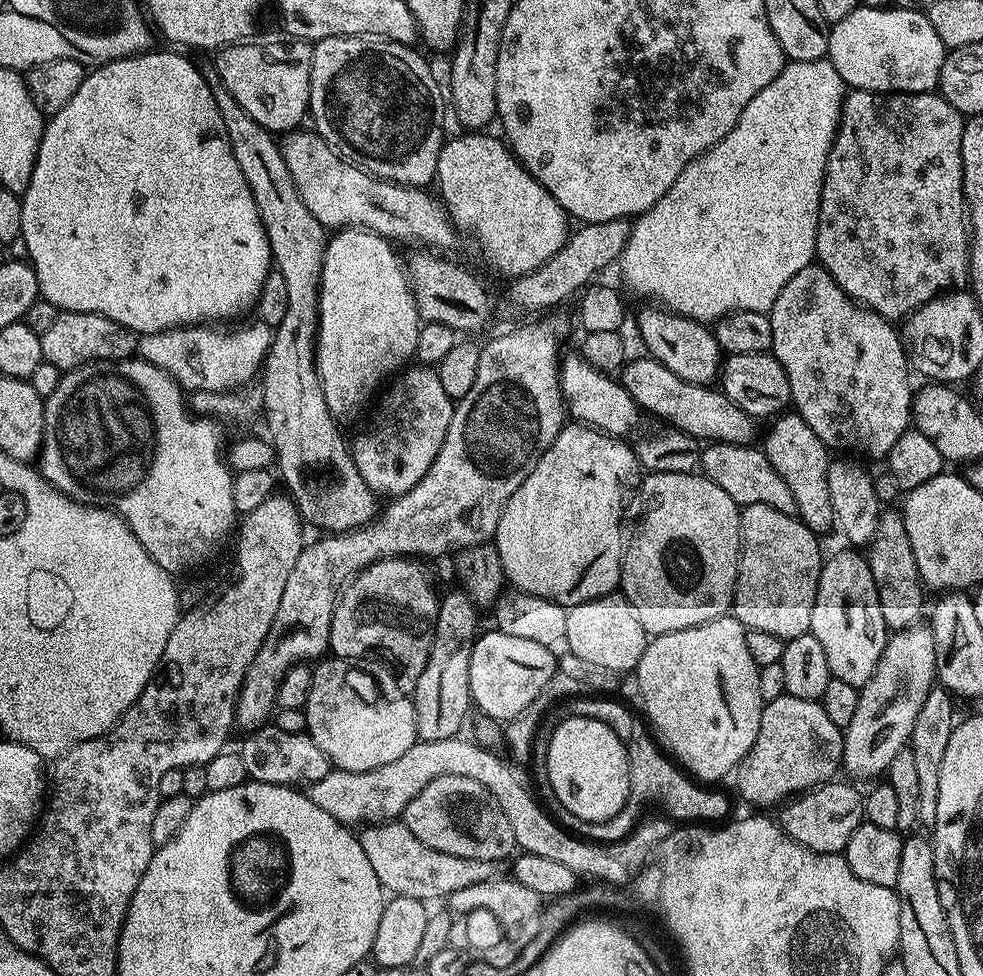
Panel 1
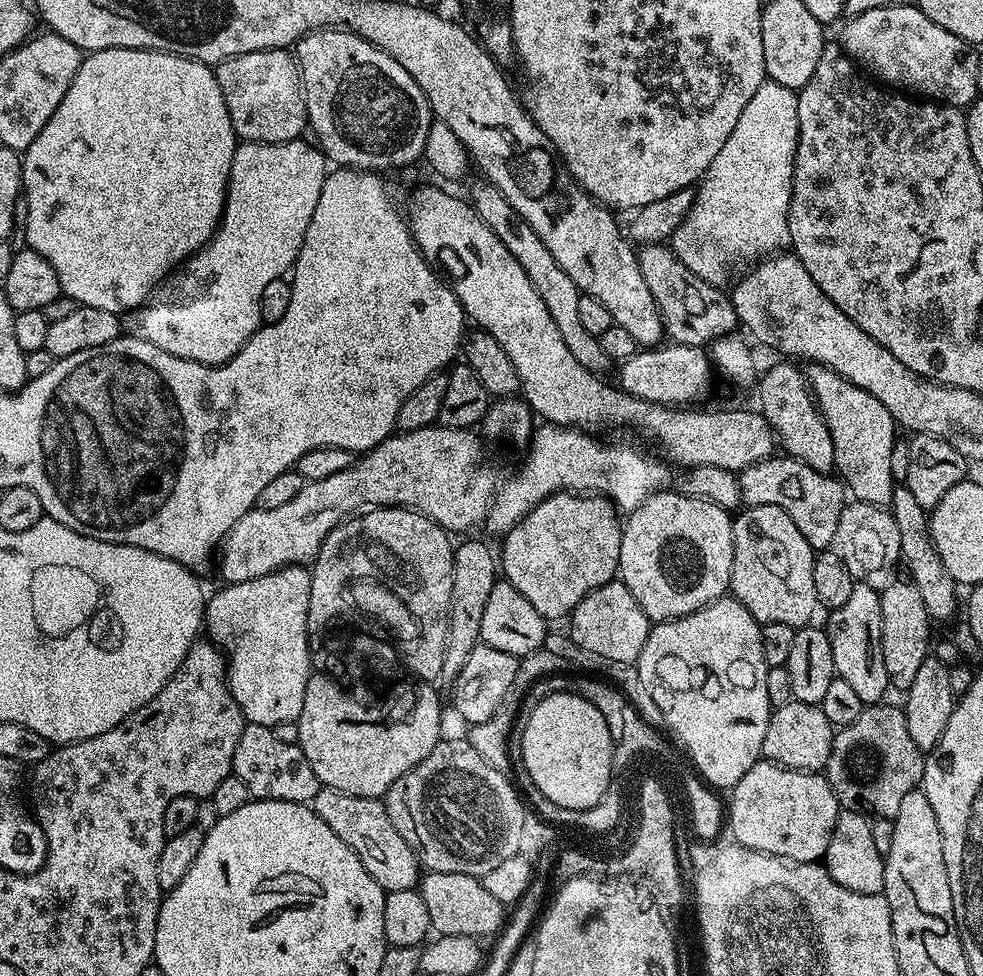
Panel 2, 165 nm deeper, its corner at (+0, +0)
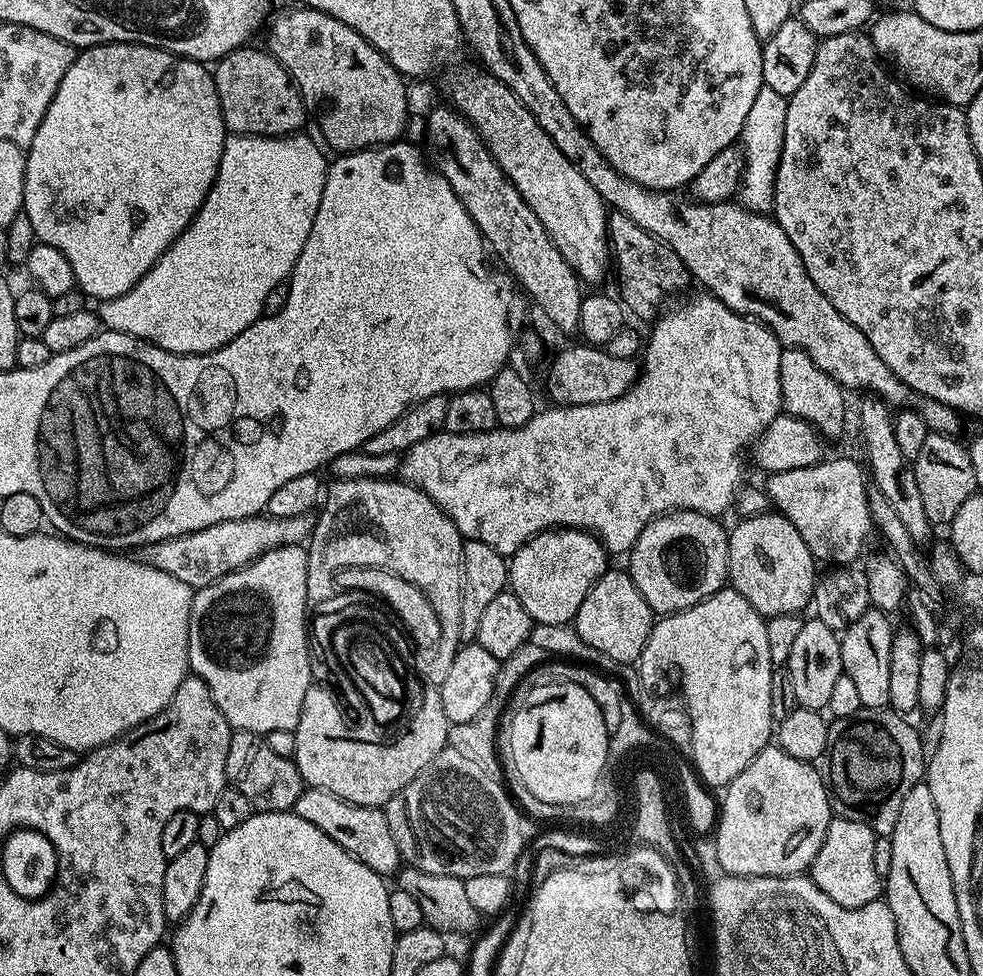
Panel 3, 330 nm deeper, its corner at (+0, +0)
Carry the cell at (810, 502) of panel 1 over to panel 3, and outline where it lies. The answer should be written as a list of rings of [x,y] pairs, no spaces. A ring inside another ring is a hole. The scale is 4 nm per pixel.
[[[784,348],[780,353],[780,385],[782,386],[783,411],[812,425],[821,437],[840,436],[844,423],[850,420],[850,408],[844,405],[845,389],[826,370],[818,370],[801,348]]]

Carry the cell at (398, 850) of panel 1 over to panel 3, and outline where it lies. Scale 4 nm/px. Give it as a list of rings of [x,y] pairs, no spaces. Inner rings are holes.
[[[305,787],[304,793],[298,798],[295,812],[306,822],[318,826],[322,834],[334,838],[342,850],[346,850],[358,862],[370,866],[379,876],[388,878],[401,867],[402,857],[398,846],[394,842],[394,834],[390,834],[390,822],[386,822],[386,814],[383,808],[371,808],[370,806],[358,806],[338,798],[321,788]]]

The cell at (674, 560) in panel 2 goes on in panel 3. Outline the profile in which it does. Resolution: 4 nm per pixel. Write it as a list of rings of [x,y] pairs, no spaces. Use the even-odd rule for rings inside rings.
[[[666,512],[657,520],[651,520],[646,530],[638,534],[636,544],[627,557],[626,568],[634,586],[638,586],[642,598],[651,606],[653,613],[681,612],[725,587],[728,580],[728,532],[720,522],[717,517],[704,512]]]

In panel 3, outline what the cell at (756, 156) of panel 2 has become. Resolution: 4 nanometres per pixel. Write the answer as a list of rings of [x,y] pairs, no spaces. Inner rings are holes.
[[[762,87],[750,105],[750,114],[746,114],[744,129],[740,132],[744,154],[744,178],[738,196],[743,207],[753,212],[768,214],[772,212],[772,199],[776,189],[776,171],[782,154],[782,142],[786,130],[786,110],[788,97],[778,94],[778,90]]]

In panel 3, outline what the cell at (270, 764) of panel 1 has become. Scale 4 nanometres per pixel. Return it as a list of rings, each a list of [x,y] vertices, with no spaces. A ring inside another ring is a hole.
[[[233,731],[230,738],[230,754],[226,754],[227,783],[242,790],[250,798],[256,812],[293,811],[298,798],[304,793],[305,782],[296,769],[295,759],[287,760],[270,750],[267,739],[255,732]]]

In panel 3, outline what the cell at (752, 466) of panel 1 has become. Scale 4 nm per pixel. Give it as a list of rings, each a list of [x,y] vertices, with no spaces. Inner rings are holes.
[[[825,458],[814,466],[802,466],[802,470],[782,470],[767,477],[766,491],[771,507],[779,515],[786,517],[794,526],[794,530],[798,530],[798,534],[802,534],[802,542],[806,542],[812,559],[817,562],[833,560],[832,564],[836,566],[851,565],[851,560],[859,558],[868,531],[873,531],[872,514],[868,509],[870,484],[866,479],[865,469],[861,465],[860,468],[852,460]]]

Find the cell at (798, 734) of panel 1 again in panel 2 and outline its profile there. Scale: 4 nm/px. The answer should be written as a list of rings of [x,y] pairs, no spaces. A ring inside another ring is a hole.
[[[791,699],[786,706],[773,711],[766,726],[766,738],[762,742],[762,756],[765,761],[779,764],[781,768],[791,768],[798,772],[820,772],[828,767],[833,735],[832,723],[819,706]]]

